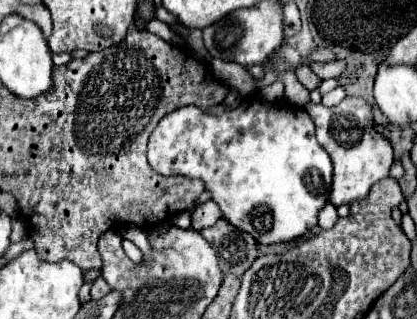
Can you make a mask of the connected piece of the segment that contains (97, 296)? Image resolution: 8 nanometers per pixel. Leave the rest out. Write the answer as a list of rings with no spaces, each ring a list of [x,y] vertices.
[[[98,277],[96,281],[94,281],[94,285],[92,285],[92,291],[90,291],[90,295],[92,295],[92,299],[94,301],[100,301],[104,295],[108,295],[112,289],[110,289],[110,285],[102,279],[102,277]]]

